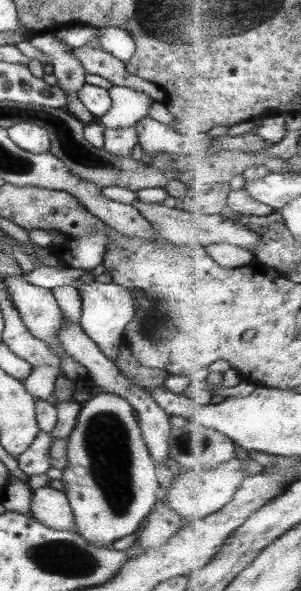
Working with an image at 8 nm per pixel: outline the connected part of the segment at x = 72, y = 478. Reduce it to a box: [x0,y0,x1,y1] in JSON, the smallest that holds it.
[59,392,162,548]

